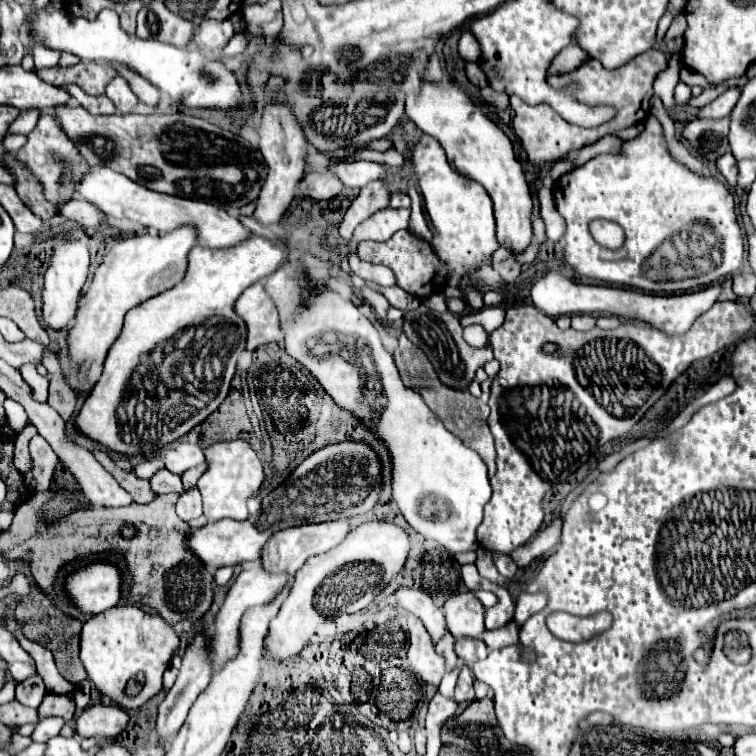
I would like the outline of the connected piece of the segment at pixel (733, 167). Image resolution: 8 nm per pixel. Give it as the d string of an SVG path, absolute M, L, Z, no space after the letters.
M725 152L723 156L717 158L717 170L725 176L725 180L735 186L735 178L737 178L737 164L735 164L735 158L731 152Z

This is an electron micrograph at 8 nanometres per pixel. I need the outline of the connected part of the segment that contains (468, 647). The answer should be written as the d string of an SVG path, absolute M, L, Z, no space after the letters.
M457 640L455 652L465 664L473 664L477 660L483 660L487 656L487 646L483 640Z

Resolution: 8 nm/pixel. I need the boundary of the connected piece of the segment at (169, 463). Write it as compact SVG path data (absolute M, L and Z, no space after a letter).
M177 440L163 448L163 462L165 468L173 474L181 474L205 460L205 450L199 444Z

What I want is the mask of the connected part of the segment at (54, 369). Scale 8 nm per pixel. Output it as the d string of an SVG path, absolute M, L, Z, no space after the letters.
M47 356L43 366L49 370L49 378L51 378L51 386L49 386L49 400L47 404L51 408L55 408L63 418L65 422L73 416L73 410L75 410L75 400L73 400L73 394L71 390L65 386L65 378L63 378L63 372L59 368L59 364L55 362L53 356Z

